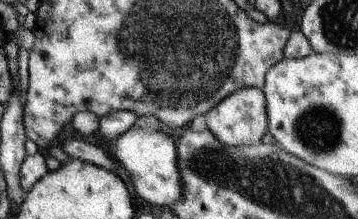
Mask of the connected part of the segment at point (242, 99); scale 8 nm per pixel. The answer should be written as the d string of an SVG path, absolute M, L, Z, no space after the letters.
M245 87L235 91L219 102L213 110L205 114L207 127L216 139L229 146L253 145L261 142L269 130L269 113L266 107L266 95L262 88Z

